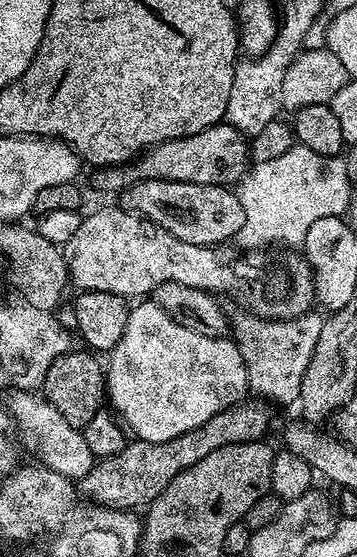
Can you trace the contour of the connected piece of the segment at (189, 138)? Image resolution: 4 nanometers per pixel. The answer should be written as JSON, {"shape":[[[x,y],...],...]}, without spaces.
{"shape":[[[223,122],[208,126],[208,130],[200,130],[200,134],[188,134],[184,138],[165,140],[155,144],[153,148],[147,148],[128,164],[100,168],[93,174],[94,184],[100,191],[121,194],[132,185],[139,184],[141,180],[234,186],[246,175],[251,164],[247,137],[231,124]]]}

